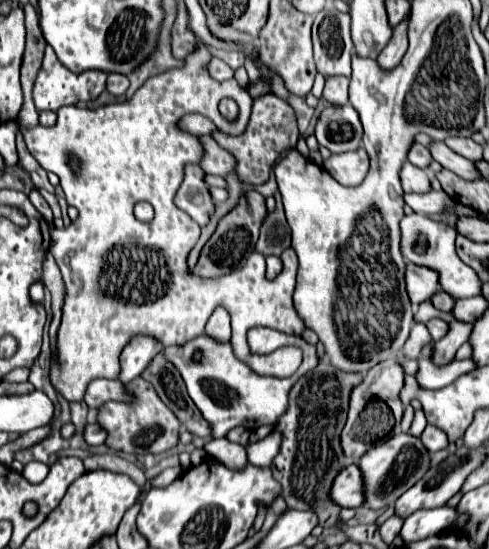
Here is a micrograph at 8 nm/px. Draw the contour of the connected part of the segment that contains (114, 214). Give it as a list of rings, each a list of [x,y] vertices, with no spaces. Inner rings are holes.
[[[198,40],[196,48],[186,56],[186,64],[182,68],[172,68],[158,76],[148,78],[144,86],[136,90],[132,100],[116,102],[100,108],[62,106],[58,110],[56,124],[50,128],[40,124],[38,128],[24,128],[16,120],[18,130],[22,132],[30,154],[38,160],[38,164],[46,172],[54,172],[60,178],[60,186],[66,194],[66,202],[80,212],[78,218],[72,220],[68,228],[52,232],[52,246],[50,246],[50,254],[54,256],[62,272],[62,278],[66,282],[66,308],[62,314],[62,324],[58,328],[58,362],[52,362],[50,380],[56,386],[56,390],[70,402],[82,402],[88,382],[92,382],[98,374],[118,376],[120,372],[118,356],[122,352],[122,346],[130,342],[130,336],[148,334],[162,340],[162,344],[184,344],[186,340],[192,340],[194,336],[204,332],[204,324],[208,322],[214,308],[220,304],[226,306],[232,316],[232,346],[234,346],[234,354],[240,360],[248,362],[250,368],[258,374],[278,376],[278,378],[294,374],[294,372],[272,370],[272,364],[256,362],[256,356],[250,356],[248,352],[246,332],[252,326],[268,326],[268,328],[278,328],[286,334],[296,334],[296,336],[302,334],[304,322],[298,316],[292,302],[292,294],[296,286],[296,270],[298,270],[296,252],[292,248],[284,250],[284,268],[274,280],[266,280],[264,276],[266,264],[262,256],[258,256],[258,252],[250,254],[248,264],[244,268],[218,280],[202,280],[194,276],[186,266],[186,256],[200,236],[200,226],[194,220],[190,220],[186,212],[178,210],[172,200],[176,190],[182,184],[184,164],[186,162],[198,164],[202,158],[202,152],[200,152],[198,136],[178,130],[176,124],[184,114],[198,112],[210,118],[216,124],[218,132],[240,136],[248,126],[250,108],[252,108],[250,94],[236,80],[216,82],[208,76],[206,62],[210,58],[212,56],[206,44]],[[222,98],[232,98],[238,104],[240,108],[238,120],[228,122],[220,116],[218,102]],[[70,154],[78,156],[80,160],[78,172],[70,170],[70,166],[66,164]],[[140,200],[150,202],[156,212],[154,220],[148,224],[136,220],[136,216],[132,214],[134,204]]]

